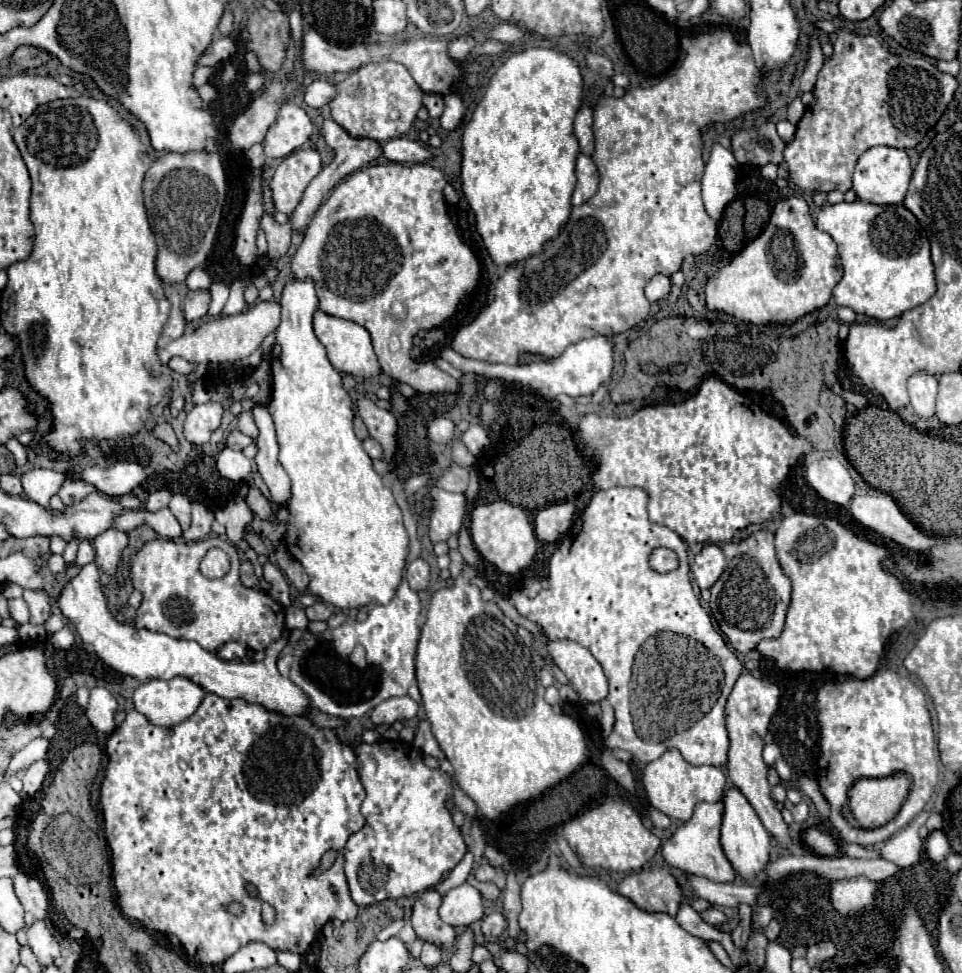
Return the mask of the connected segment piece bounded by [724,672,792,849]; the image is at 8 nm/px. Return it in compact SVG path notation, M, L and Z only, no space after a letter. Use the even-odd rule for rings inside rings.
M743 672L732 687L732 693L726 699L726 729L730 735L730 755L728 755L728 775L732 783L746 795L754 811L758 813L762 825L774 837L774 841L788 849L792 845L790 827L784 823L780 811L776 809L776 801L772 799L772 785L768 783L768 765L762 759L764 737L768 731L770 717L778 709L780 691L776 684L767 679L758 679L749 672Z

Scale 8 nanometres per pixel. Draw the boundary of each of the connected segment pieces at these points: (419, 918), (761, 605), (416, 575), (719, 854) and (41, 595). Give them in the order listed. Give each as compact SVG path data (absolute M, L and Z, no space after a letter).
M426 889L424 893L420 893L412 905L410 923L420 939L436 945L452 945L456 939L456 931L454 927L450 927L440 919L438 915L440 901L442 899L436 889Z
M760 529L738 543L726 543L722 551L726 569L710 589L710 611L732 647L740 653L748 653L758 641L780 635L790 603L790 581L776 561L774 535L768 529Z
M416 559L410 563L408 571L406 571L406 579L410 583L412 591L422 591L428 587L430 581L430 567L424 559Z
M722 801L718 803L698 803L690 821L680 825L674 835L662 845L662 855L670 867L682 869L686 873L706 877L716 883L732 883L736 879L736 871L732 863L726 859L720 845L720 823L722 823Z
M24 591L22 595L28 603L30 611L30 623L38 625L38 623L44 623L46 619L49 619L51 616L51 605L48 598L48 595L45 591Z

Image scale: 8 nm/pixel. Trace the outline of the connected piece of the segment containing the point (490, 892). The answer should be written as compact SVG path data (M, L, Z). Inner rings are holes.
M468 877L468 881L482 893L482 897L484 899L488 899L488 901L496 901L498 897L500 897L500 889L496 887L496 885L492 885L492 883L480 883L480 881L476 881L474 877Z

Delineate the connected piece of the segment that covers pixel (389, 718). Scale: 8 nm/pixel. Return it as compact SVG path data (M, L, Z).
M402 695L402 697L390 697L386 701L382 701L378 707L374 707L370 719L374 725L392 725L394 721L406 721L416 717L418 711L418 703L410 697L410 695Z

